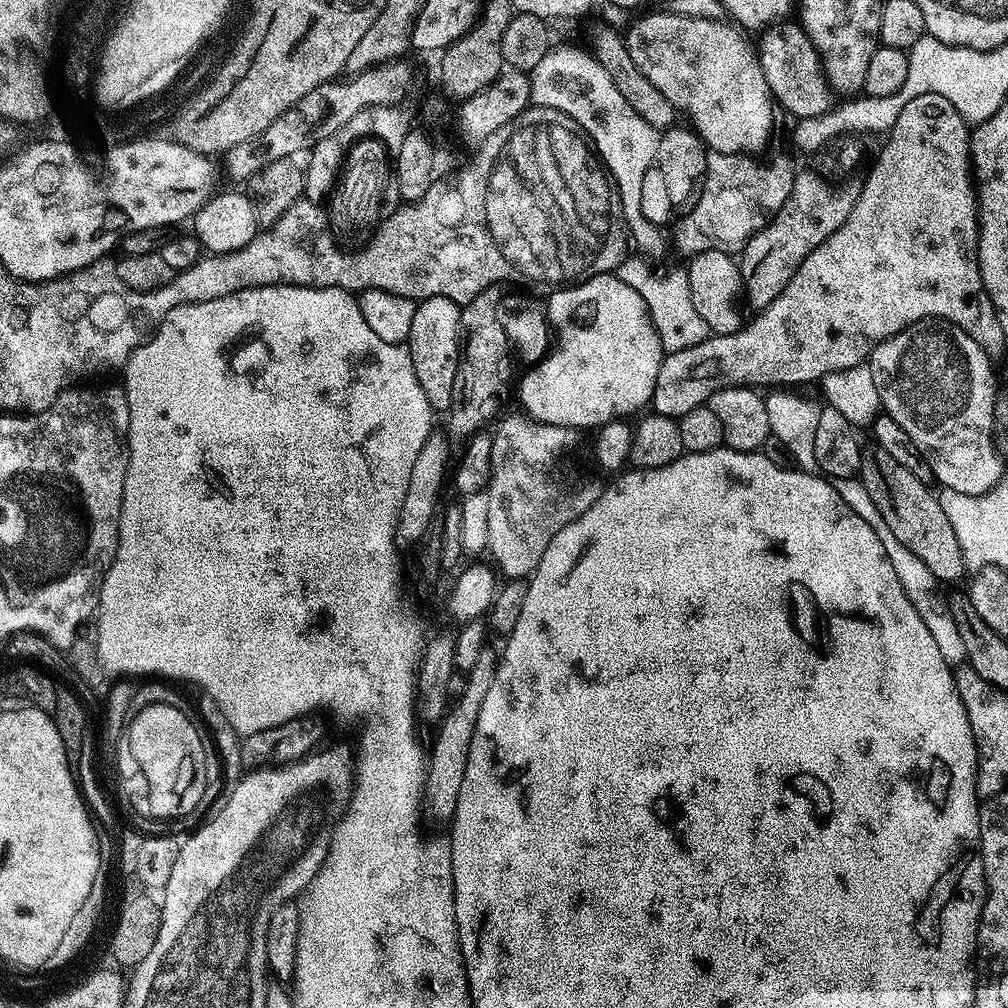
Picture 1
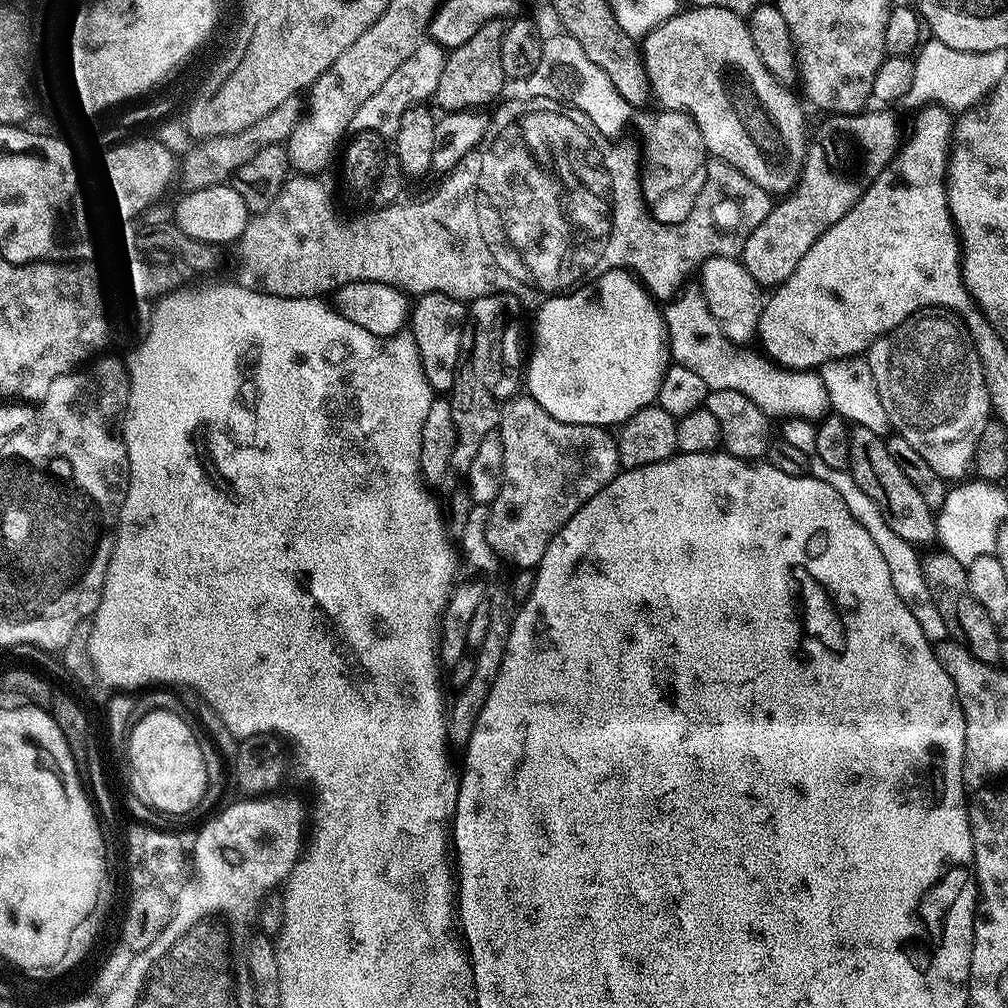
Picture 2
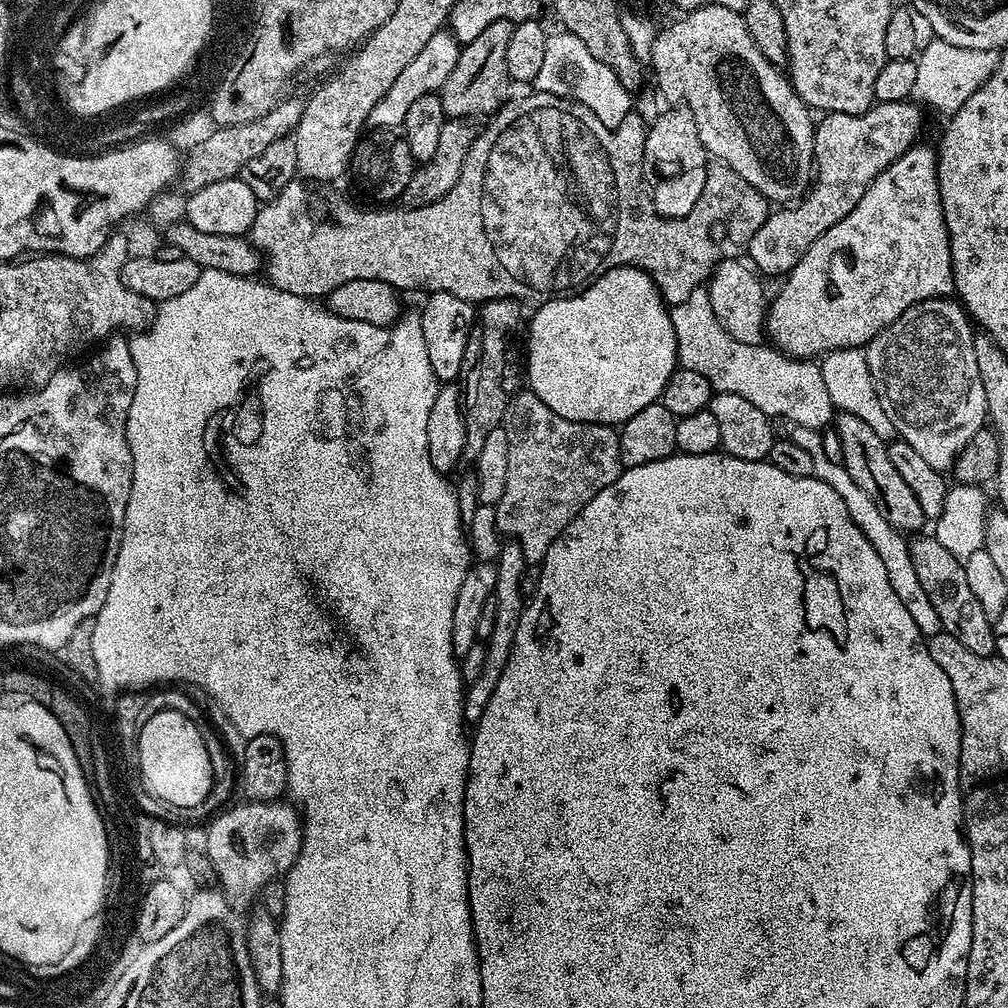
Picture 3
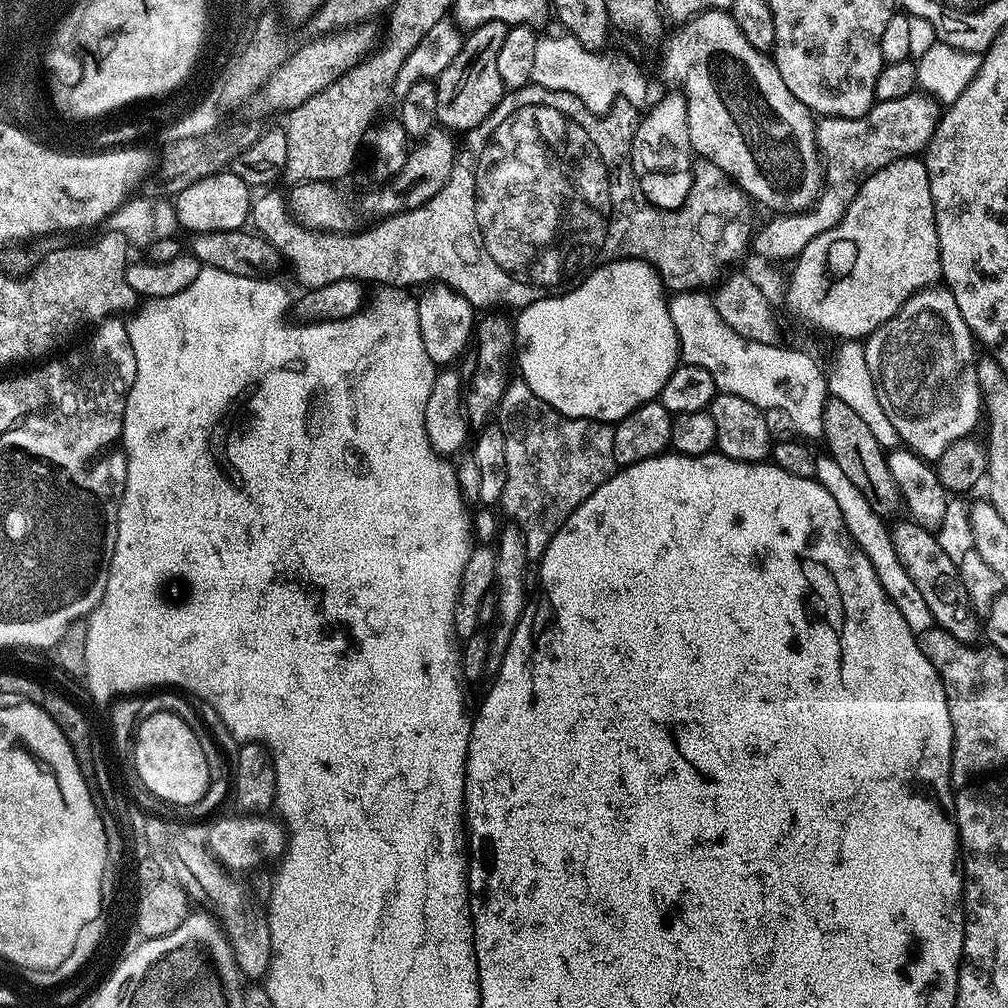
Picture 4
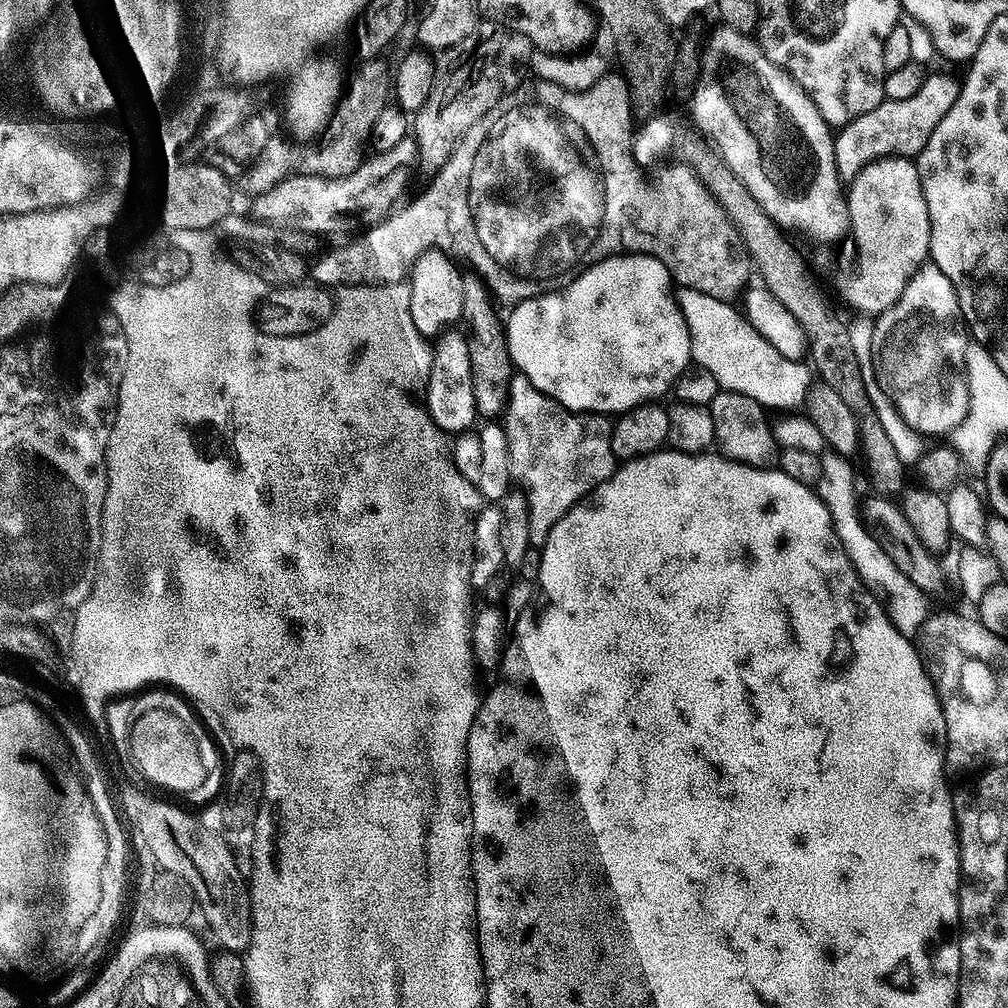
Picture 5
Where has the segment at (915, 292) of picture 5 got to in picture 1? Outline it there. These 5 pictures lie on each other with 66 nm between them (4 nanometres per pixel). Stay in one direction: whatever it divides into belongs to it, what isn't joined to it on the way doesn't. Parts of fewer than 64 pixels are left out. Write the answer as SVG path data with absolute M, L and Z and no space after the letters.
M919 320L883 340L866 363L870 374L874 374L881 409L894 418L894 422L898 422L906 434L910 434L910 442L924 457L935 483L941 489L980 495L988 492L1005 475L1005 463L993 446L994 417L998 411L998 391L996 380L992 377L994 364L980 349L978 342L971 340L955 324Z

